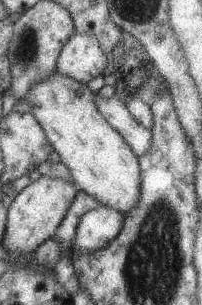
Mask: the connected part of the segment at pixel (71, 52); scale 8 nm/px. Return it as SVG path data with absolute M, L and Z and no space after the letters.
M76 33L72 36L62 47L57 60L57 72L70 76L82 84L103 75L106 66L107 53L102 50L98 38L90 34Z

